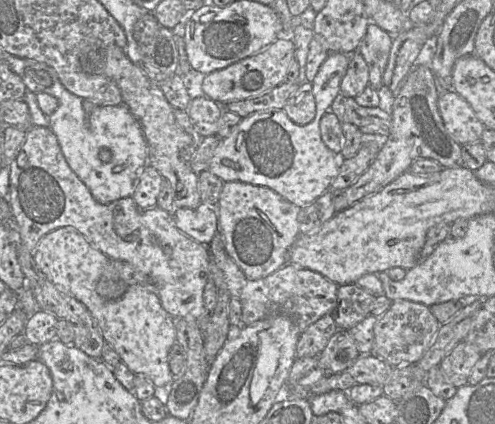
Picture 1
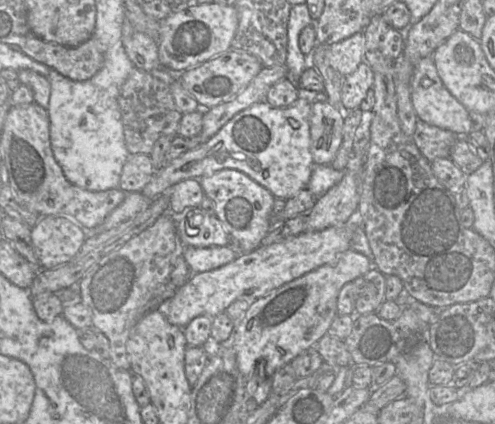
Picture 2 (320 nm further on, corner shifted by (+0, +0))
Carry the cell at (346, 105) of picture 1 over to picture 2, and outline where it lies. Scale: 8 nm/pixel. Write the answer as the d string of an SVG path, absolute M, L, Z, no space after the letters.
M418 119L413 134L413 141L415 142L417 148L422 153L422 155L429 162L432 162L436 158L450 158L451 148L456 142L458 137L464 137L464 136L458 136L449 130L429 125L426 122Z

